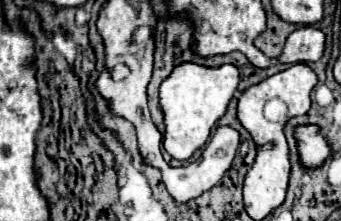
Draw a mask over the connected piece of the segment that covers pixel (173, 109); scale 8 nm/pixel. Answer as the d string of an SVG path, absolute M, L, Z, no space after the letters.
M184 63L174 67L172 75L162 81L160 105L166 121L164 149L174 159L186 161L196 153L196 149L208 143L212 129L228 111L230 99L238 88L239 76L240 73L234 65L222 65L220 69L212 69L194 63Z

